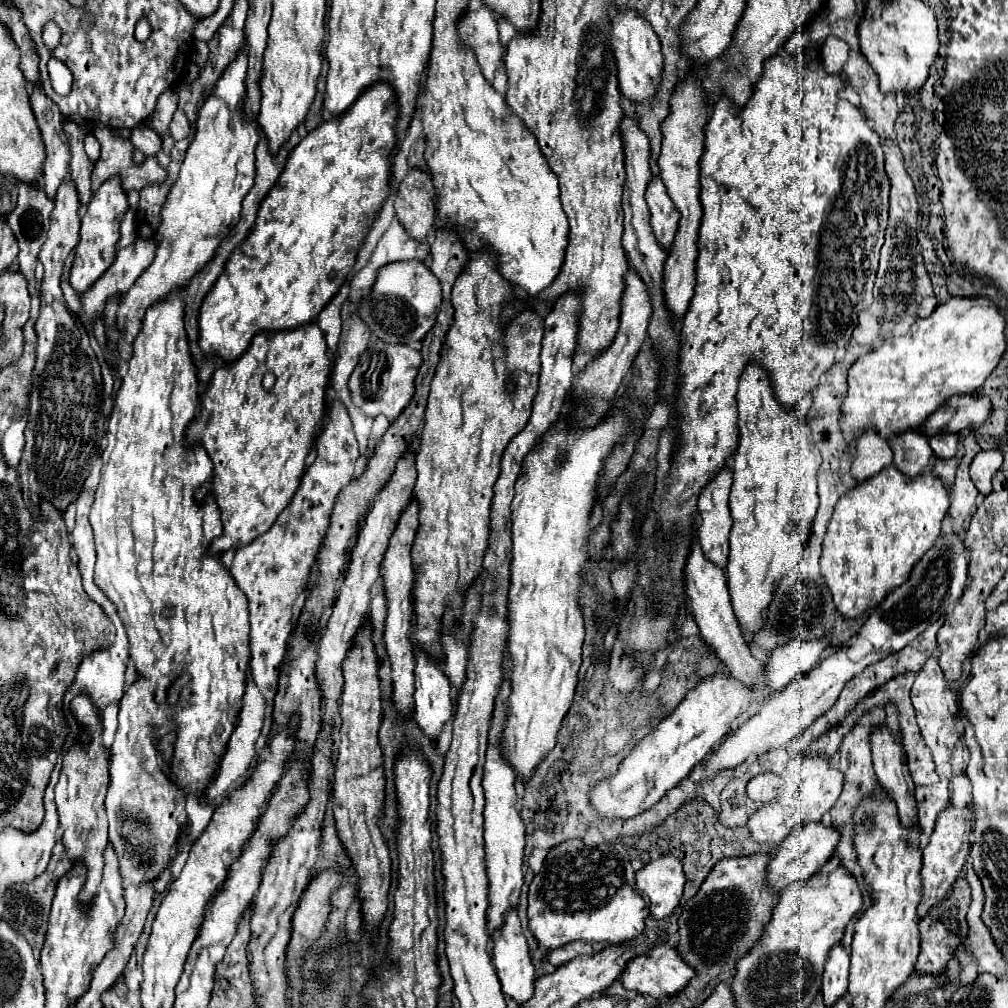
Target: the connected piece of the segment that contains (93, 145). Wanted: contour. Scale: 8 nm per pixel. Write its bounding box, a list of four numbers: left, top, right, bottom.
[84,133,100,161]

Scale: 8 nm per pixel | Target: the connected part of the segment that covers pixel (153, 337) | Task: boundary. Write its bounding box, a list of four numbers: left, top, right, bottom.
[90,291,250,883]

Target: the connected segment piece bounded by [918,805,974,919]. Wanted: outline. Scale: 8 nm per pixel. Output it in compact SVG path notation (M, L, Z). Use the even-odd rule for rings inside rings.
M948 805L936 819L936 829L928 841L928 845L922 849L922 901L918 905L918 917L922 919L928 915L930 907L936 905L944 895L948 895L950 887L956 883L956 879L962 873L962 867L968 857L968 835L972 833L972 807L968 809L956 809Z

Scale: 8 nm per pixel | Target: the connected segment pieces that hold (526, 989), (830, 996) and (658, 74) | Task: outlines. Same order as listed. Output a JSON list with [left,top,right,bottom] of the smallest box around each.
[[490,911,534,1005],[822,945,850,1007],[612,11,664,103]]

